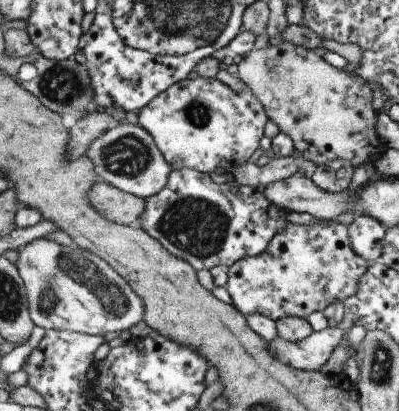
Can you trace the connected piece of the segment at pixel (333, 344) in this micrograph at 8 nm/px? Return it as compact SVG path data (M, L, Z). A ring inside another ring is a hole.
M339 325L313 332L307 339L293 343L278 337L269 342L273 355L294 368L318 371L332 358L334 350L345 342L346 331Z

